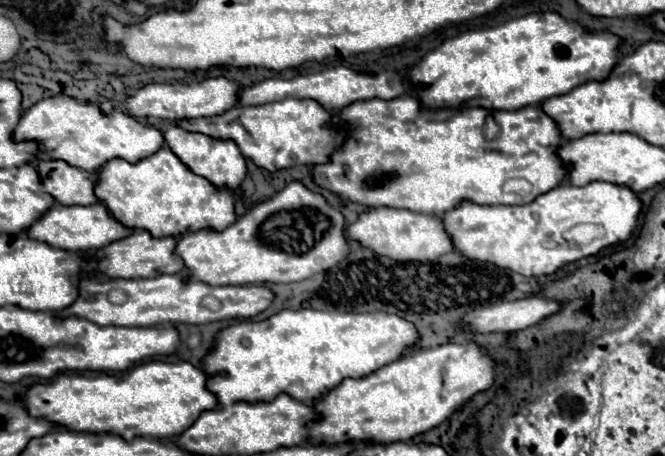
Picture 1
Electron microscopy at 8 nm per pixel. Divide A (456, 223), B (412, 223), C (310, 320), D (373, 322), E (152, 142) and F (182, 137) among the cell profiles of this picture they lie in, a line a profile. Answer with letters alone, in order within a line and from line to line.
A
B
C D
E
F

